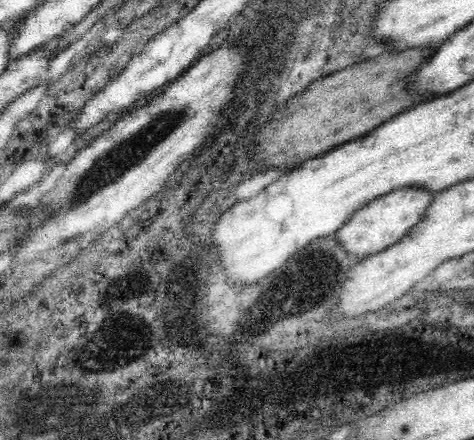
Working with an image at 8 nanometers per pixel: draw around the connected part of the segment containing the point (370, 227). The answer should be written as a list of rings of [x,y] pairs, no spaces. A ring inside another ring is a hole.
[[[402,186],[400,189],[392,190],[354,212],[346,224],[335,232],[336,238],[346,248],[348,254],[364,256],[364,254],[380,253],[400,242],[400,239],[423,219],[425,210],[433,201],[435,194],[436,192],[429,192],[423,186]]]

